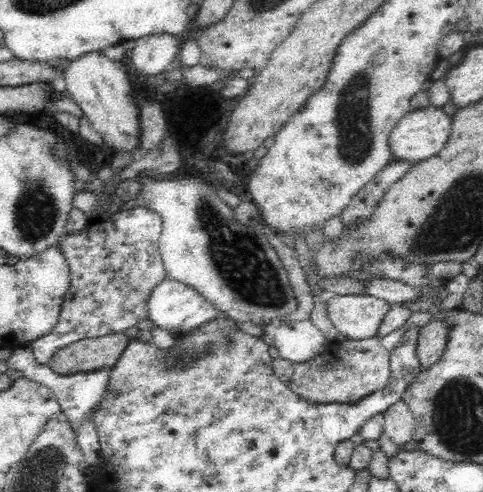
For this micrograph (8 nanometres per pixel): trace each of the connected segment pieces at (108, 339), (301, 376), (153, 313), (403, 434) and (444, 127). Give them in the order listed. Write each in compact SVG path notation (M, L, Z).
M123 333L78 340L60 348L47 364L56 373L92 372L113 367L130 341Z
M376 336L365 340L348 339L346 342L330 343L320 356L302 363L277 357L273 359L271 370L292 392L310 402L354 404L384 388L390 380L390 352L382 347L380 340Z
M168 278L156 285L156 288L152 288L152 294L148 296L147 303L149 319L156 326L165 328L176 335L192 332L201 324L216 318L219 312L212 303L200 296L192 287Z
M401 400L383 412L383 432L398 446L413 439L415 418L410 407Z
M430 105L421 109L412 109L405 114L387 139L394 160L407 160L414 164L436 156L436 152L444 148L450 136L450 130L452 130L452 118L446 116L442 107Z

